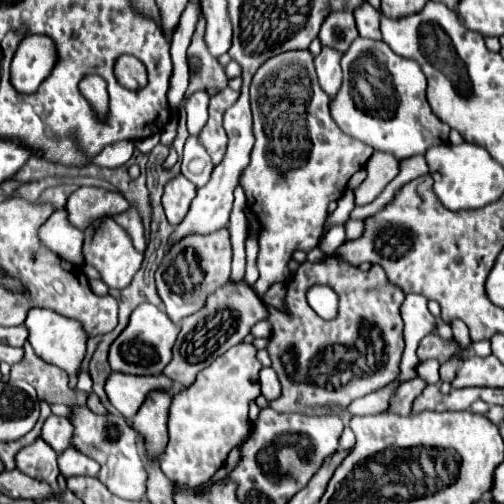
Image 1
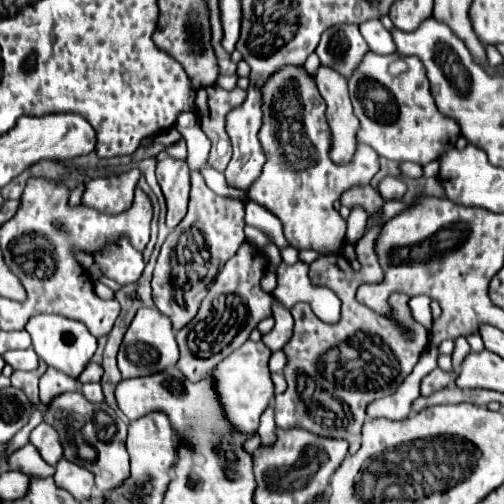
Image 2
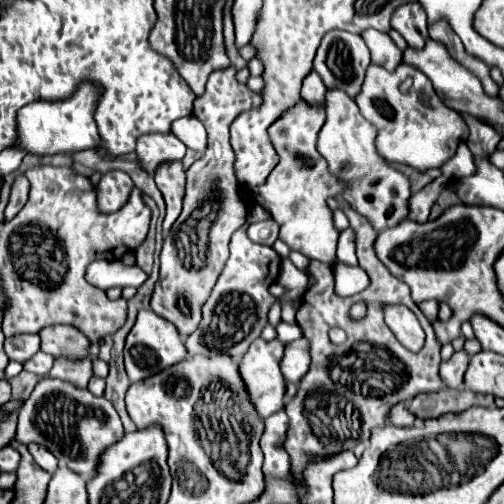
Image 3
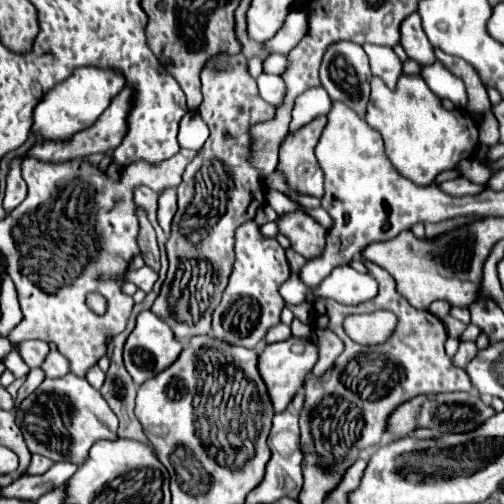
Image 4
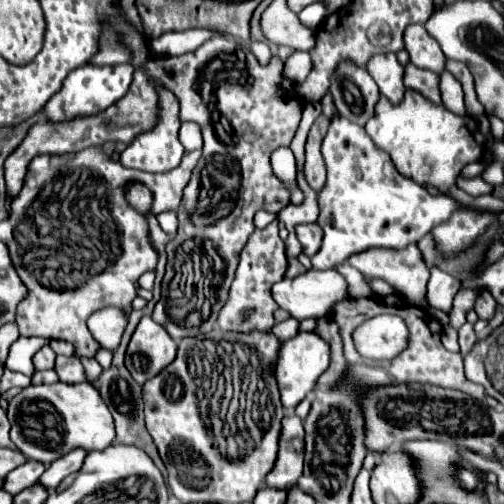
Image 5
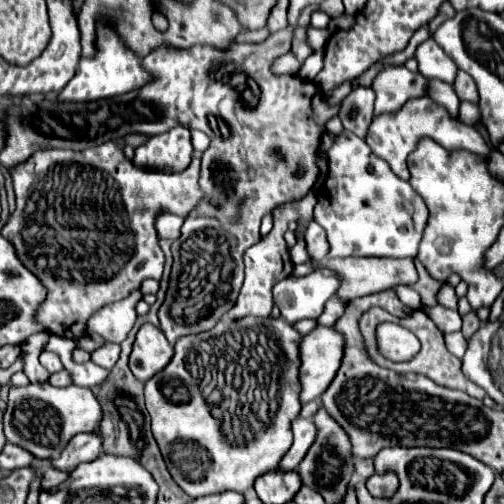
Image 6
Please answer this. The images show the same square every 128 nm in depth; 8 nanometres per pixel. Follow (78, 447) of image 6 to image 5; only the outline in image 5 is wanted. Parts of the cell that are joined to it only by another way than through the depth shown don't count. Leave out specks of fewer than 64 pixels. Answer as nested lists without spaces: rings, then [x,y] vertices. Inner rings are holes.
[[[74,448],[74,450],[68,452],[66,456],[54,460],[54,462],[50,464],[50,468],[44,472],[44,478],[40,478],[40,484],[44,484],[48,490],[56,488],[68,474],[80,470],[86,454],[88,454],[88,452],[86,452],[84,448]]]

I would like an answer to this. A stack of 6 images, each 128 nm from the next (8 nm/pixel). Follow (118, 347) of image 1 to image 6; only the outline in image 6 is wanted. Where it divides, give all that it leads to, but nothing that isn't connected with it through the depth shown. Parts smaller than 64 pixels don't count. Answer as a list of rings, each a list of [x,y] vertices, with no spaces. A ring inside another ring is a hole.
[[[142,324],[136,334],[134,350],[130,354],[130,370],[138,380],[146,382],[168,364],[172,352],[174,348],[160,328]]]

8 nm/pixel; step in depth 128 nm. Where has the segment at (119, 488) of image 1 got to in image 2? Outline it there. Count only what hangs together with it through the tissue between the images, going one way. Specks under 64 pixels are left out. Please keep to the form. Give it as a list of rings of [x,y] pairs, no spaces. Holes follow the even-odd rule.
[[[64,392],[50,400],[42,412],[42,422],[58,430],[64,458],[94,474],[98,492],[114,488],[128,476],[128,452],[124,448],[128,426],[106,402],[90,402],[82,392]]]

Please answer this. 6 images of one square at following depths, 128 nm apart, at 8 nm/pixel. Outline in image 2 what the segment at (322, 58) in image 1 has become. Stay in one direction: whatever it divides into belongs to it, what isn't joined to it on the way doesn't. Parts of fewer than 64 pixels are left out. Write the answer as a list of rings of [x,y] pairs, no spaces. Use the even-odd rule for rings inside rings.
[[[320,66],[316,74],[316,86],[326,100],[326,118],[330,124],[330,160],[334,164],[350,164],[356,152],[356,132],[360,128],[360,120],[352,112],[352,102],[348,96],[348,82],[344,76],[332,72],[332,68]]]

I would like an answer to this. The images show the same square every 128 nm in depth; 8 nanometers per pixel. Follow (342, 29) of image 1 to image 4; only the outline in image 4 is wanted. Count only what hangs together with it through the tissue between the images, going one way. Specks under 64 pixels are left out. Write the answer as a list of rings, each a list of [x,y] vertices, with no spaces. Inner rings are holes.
[[[340,42],[340,44],[332,44],[332,48],[328,48],[328,52],[324,54],[324,60],[320,66],[320,82],[324,90],[328,92],[332,102],[348,104],[348,108],[352,108],[362,118],[366,116],[366,104],[370,98],[370,78],[372,78],[372,72],[368,66],[368,56],[362,50],[362,46]]]

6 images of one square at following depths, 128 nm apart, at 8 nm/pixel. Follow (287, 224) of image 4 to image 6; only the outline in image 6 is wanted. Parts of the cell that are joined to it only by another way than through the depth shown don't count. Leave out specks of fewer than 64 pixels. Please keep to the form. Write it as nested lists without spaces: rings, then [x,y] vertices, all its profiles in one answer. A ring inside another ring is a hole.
[[[308,222],[304,238],[306,238],[306,244],[308,244],[310,256],[326,256],[328,254],[330,246],[328,246],[328,240],[326,240],[326,232],[324,232],[324,228],[320,228],[320,224]]]

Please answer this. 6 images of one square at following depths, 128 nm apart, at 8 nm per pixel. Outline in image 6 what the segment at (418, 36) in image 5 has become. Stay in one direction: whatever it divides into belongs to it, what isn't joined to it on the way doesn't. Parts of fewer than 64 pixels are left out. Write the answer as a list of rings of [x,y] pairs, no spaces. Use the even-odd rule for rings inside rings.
[[[426,40],[418,46],[416,60],[418,70],[426,78],[436,78],[446,84],[454,84],[458,68],[456,64],[452,64],[452,60],[448,60],[448,56],[444,56],[444,52],[440,52],[440,46],[434,40]]]

